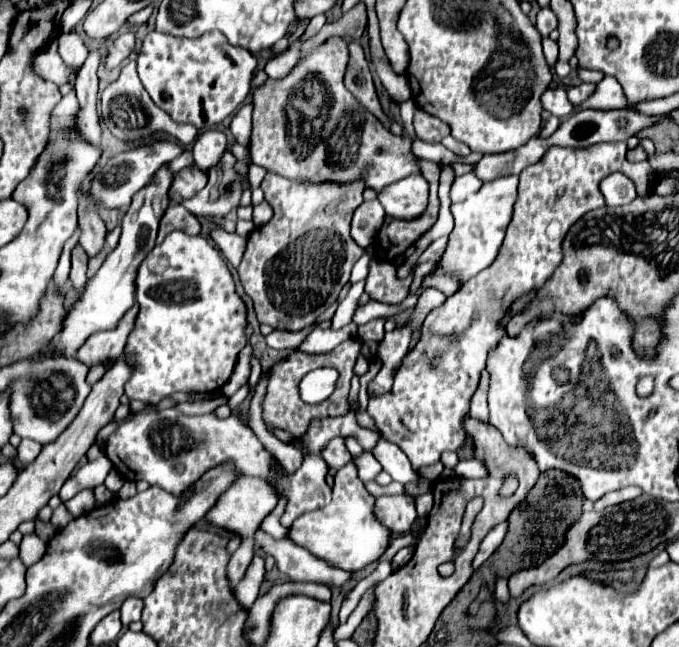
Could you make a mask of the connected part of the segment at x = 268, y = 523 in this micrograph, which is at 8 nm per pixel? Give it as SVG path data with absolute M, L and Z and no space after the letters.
M281 497L278 501L277 507L275 507L275 509L273 509L265 519L263 519L263 523L261 523L261 529L267 531L269 535L273 535L275 539L285 539L285 537L287 537L287 529L279 523L285 505L287 505L287 499Z

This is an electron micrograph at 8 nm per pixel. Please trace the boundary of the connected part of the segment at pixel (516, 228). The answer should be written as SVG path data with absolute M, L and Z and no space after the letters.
M625 141L599 143L577 149L553 145L553 149L549 149L539 163L525 167L525 171L519 175L519 197L515 203L515 213L507 227L507 235L499 249L497 259L487 269L483 269L483 273L469 279L455 295L447 297L447 301L441 307L429 313L421 327L421 339L405 355L403 365L395 375L391 391L387 391L385 395L369 395L367 413L375 421L381 437L395 443L409 457L415 473L419 473L419 469L425 465L439 463L443 451L457 453L467 445L469 435L465 435L463 419L469 415L469 399L477 391L481 371L485 369L489 353L497 347L497 341L501 341L501 337L507 335L505 317L509 307L513 305L515 299L527 293L537 293L545 285L545 281L553 277L553 269L557 269L557 265L561 265L563 261L561 245L569 227L575 225L587 211L605 207L605 197L601 195L599 189L601 181L607 175L619 171L635 183L639 195L651 193L655 171L651 169L649 161L629 163L626 151Z

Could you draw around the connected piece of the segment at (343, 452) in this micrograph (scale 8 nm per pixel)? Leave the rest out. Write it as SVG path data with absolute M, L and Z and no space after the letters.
M337 437L333 443L329 443L323 453L325 453L325 461L333 469L341 469L345 463L351 461L351 455L347 453L347 447L345 447L345 439L341 439L341 437Z

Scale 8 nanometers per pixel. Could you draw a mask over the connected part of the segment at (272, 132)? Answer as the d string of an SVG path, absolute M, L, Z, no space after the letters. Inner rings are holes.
M329 37L325 43L313 47L307 57L303 57L295 69L285 79L267 79L255 93L253 93L253 133L251 133L251 159L253 163L265 167L267 171L273 171L277 175L283 175L287 179L309 179L309 181L355 181L363 175L367 187L373 187L375 191L381 191L383 187L401 181L409 175L417 175L419 169L419 157L413 155L411 145L415 141L413 131L413 115L417 111L417 105L413 101L401 103L401 117L405 123L403 135L393 135L389 129L377 121L375 115L371 115L347 89L343 87L343 75L347 67L349 51L343 37ZM363 167L369 171L363 173Z

